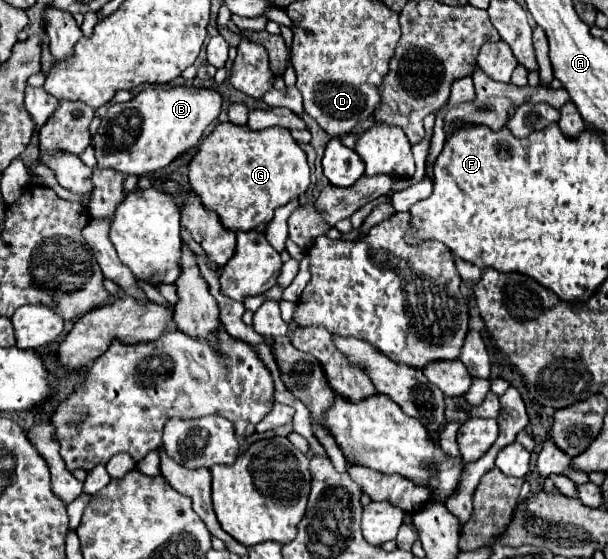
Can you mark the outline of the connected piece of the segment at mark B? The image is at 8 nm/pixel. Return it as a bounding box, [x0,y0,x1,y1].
[92,86,222,176]

